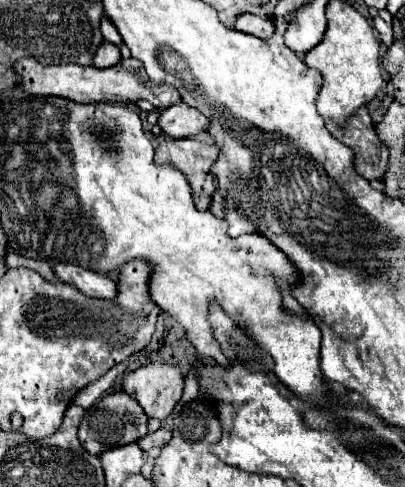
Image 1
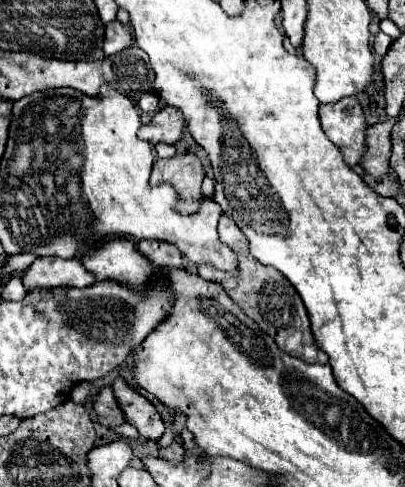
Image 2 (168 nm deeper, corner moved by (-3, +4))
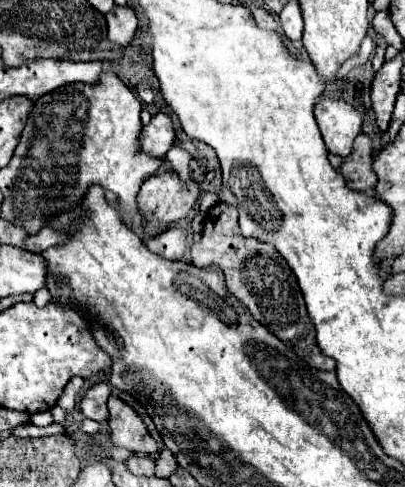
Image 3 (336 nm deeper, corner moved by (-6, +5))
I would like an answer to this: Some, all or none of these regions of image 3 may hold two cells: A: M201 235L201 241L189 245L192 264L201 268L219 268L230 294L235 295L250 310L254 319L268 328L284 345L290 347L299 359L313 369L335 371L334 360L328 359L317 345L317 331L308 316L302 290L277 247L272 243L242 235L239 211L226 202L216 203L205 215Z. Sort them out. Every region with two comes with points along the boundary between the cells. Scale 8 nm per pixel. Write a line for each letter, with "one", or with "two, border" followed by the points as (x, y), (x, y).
A: one

